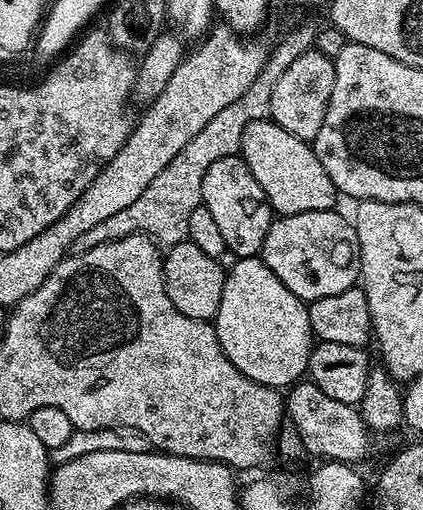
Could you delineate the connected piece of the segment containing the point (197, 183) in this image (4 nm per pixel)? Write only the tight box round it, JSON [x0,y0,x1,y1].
[69,23,316,256]

